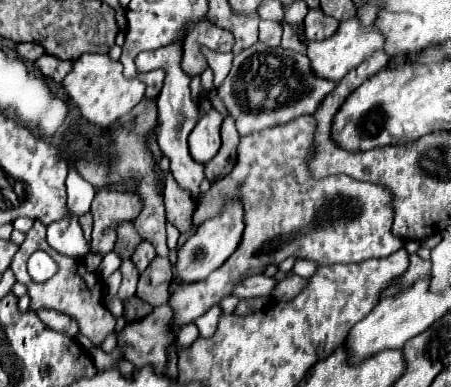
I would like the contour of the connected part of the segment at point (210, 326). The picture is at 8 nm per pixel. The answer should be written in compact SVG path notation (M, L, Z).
M217 306L217 316L201 316L199 320L195 320L195 326L199 328L201 336L211 336L217 328L217 322L221 318L221 308Z

